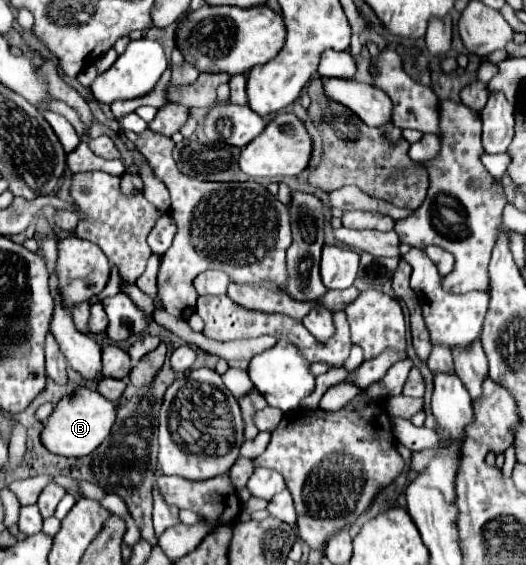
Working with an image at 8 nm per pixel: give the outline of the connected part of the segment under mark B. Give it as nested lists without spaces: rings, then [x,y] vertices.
[[[77,388],[73,394],[63,396],[59,400],[53,414],[45,422],[41,442],[53,454],[81,458],[91,454],[107,438],[111,426],[115,424],[115,418],[117,418],[117,406],[111,400],[103,398],[95,388]]]

